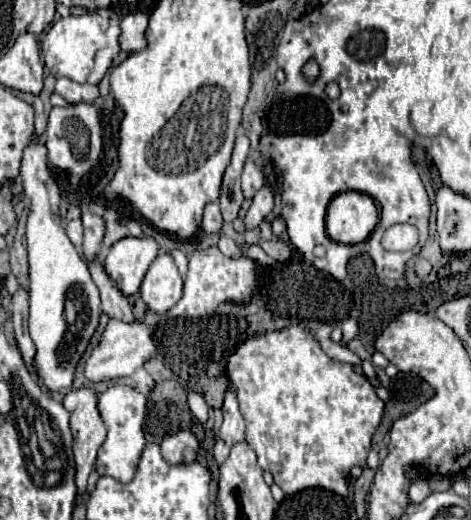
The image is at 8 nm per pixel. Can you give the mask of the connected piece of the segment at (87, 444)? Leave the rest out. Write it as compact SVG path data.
M71 389L63 407L71 415L71 431L73 431L73 455L75 455L75 485L77 499L81 503L81 495L87 487L87 477L95 469L97 449L105 441L105 423L97 413L97 395L91 389Z

